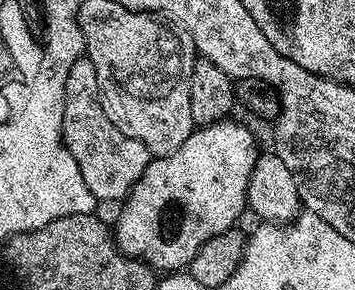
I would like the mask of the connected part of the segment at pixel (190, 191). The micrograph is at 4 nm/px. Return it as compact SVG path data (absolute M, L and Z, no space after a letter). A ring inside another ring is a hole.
M234 120L214 122L211 126L196 128L176 148L176 152L151 157L148 168L140 180L130 189L128 197L121 203L122 211L112 222L114 242L122 253L130 258L147 262L158 272L178 272L189 267L192 256L220 232L228 232L239 225L238 217L247 213L246 197L248 184L252 180L252 168L260 153L254 134L246 126Z

